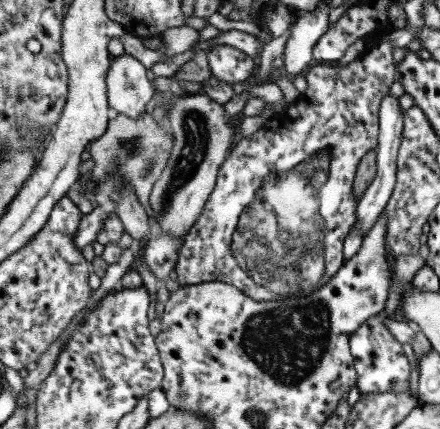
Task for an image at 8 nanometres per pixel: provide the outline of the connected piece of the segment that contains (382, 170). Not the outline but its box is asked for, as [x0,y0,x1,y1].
[351,94,403,236]

